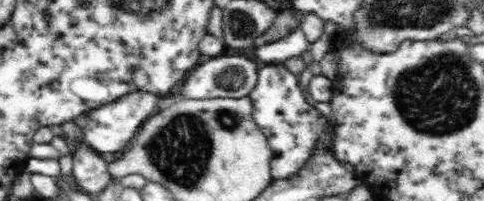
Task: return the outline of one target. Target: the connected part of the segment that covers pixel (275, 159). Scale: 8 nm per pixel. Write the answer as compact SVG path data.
M260 64L255 87L247 97L253 106L253 121L268 139L273 153L270 165L272 181L297 176L308 165L317 147L331 149L333 133L330 125L305 98L299 75L291 72L285 64Z

